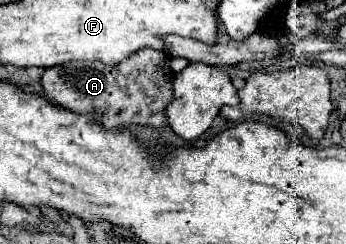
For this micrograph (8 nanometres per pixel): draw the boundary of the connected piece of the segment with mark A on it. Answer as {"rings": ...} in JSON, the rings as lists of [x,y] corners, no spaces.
{"rings":[[[141,48],[127,56],[119,64],[103,64],[103,62],[67,62],[61,66],[51,66],[41,76],[43,96],[75,114],[93,114],[107,130],[111,128],[127,128],[127,126],[151,126],[151,128],[163,128],[167,124],[165,118],[165,106],[171,100],[171,80],[173,70],[169,66],[171,58],[165,52],[153,50],[153,48]]]}

